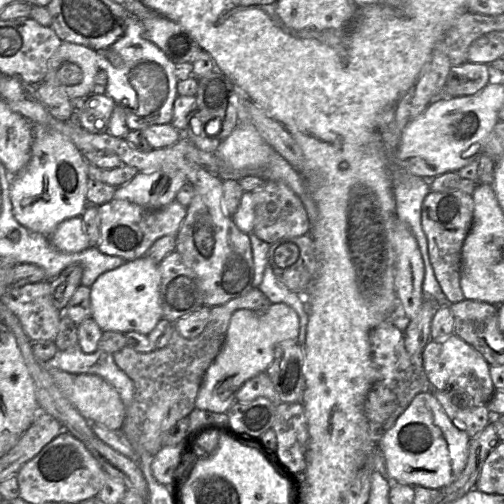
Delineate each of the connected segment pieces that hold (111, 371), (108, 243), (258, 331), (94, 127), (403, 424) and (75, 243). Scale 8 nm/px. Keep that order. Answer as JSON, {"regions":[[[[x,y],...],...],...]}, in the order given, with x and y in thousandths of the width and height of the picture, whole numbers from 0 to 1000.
{"regions":[[[[153,683],[129,696],[115,694],[109,706],[91,720],[105,730],[139,742],[183,742],[198,746],[230,772],[248,808],[254,806],[264,792],[266,762],[262,754],[230,724],[224,702],[202,692],[194,690],[179,702],[171,702],[161,694],[157,683]]],[[[228,397],[194,409],[196,472],[190,490],[206,504],[252,516],[278,512],[321,468],[349,468],[371,413],[343,397],[315,415],[296,415],[252,397]]],[[[538,603],[522,617],[466,617],[456,631],[444,683],[403,746],[387,810],[448,819],[466,800],[468,780],[484,758],[526,738],[542,718],[548,687],[589,681],[591,663],[591,627],[565,603]]],[[[181,185],[169,194],[163,218],[147,236],[177,262],[208,264],[228,208],[228,200],[210,185]]],[[[839,776],[823,786],[772,853],[758,855],[750,891],[780,958],[877,970],[917,938],[933,873],[923,855],[899,841],[859,776]]],[[[163,431],[127,437],[93,470],[103,488],[127,502],[161,500],[179,488]]]]}

